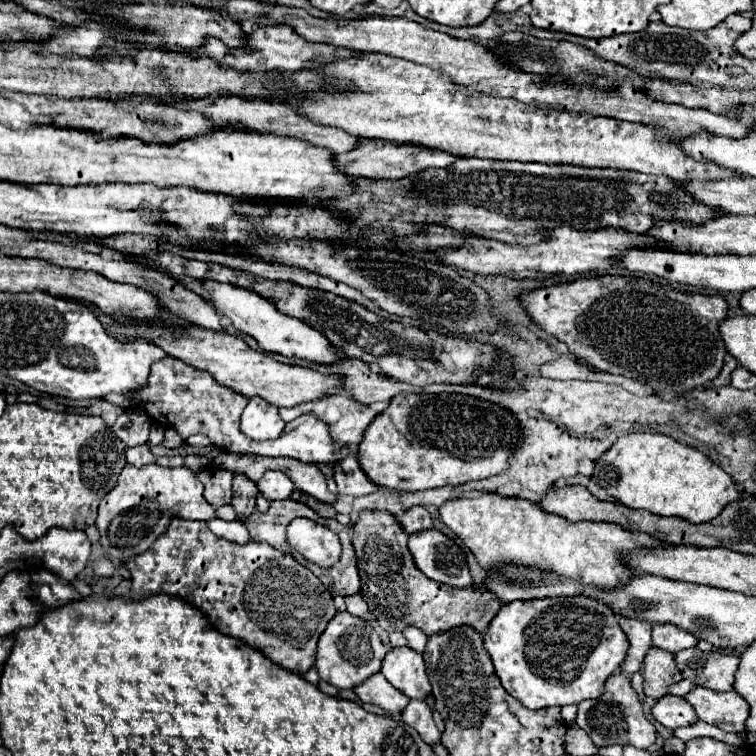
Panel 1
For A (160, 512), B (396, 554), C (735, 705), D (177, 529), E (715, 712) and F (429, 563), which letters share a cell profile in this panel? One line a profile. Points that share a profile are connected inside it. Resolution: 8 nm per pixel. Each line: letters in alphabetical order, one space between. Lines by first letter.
A
B
C E
D
F

